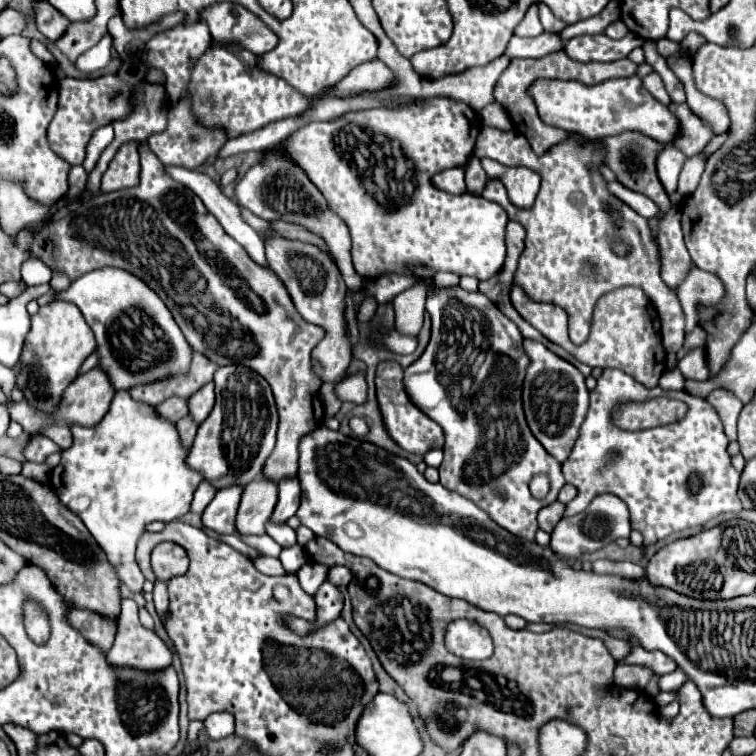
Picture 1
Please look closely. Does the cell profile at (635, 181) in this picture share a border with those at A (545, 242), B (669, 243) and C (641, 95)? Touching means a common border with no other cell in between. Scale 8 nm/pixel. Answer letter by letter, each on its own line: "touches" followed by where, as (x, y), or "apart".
A: touches (603, 150)
B: touches (661, 217)
C: touches (636, 131)

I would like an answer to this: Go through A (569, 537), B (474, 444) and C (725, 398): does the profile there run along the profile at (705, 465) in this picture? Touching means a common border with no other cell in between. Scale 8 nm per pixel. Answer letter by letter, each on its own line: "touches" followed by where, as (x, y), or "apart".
A: touches (612, 495)
B: touches (562, 473)
C: touches (719, 418)

